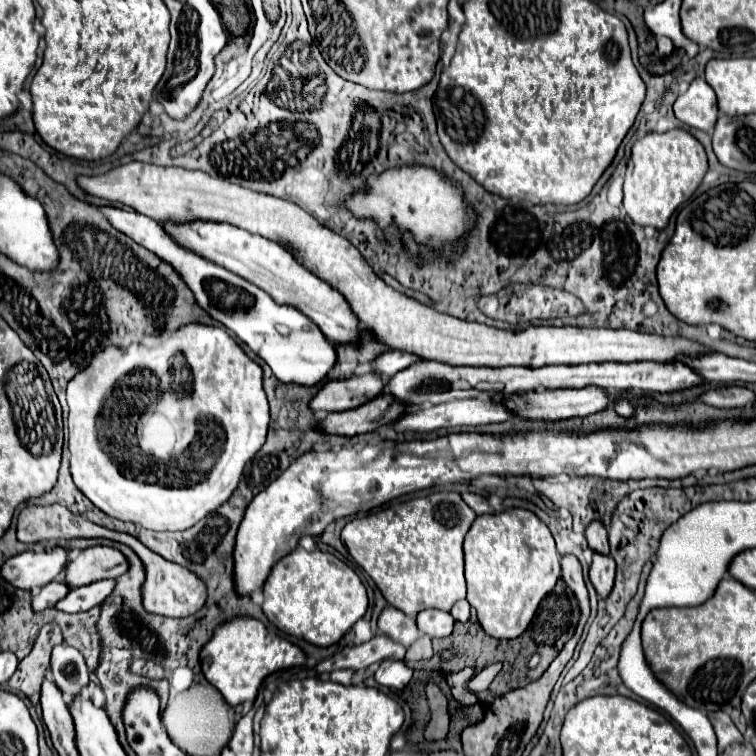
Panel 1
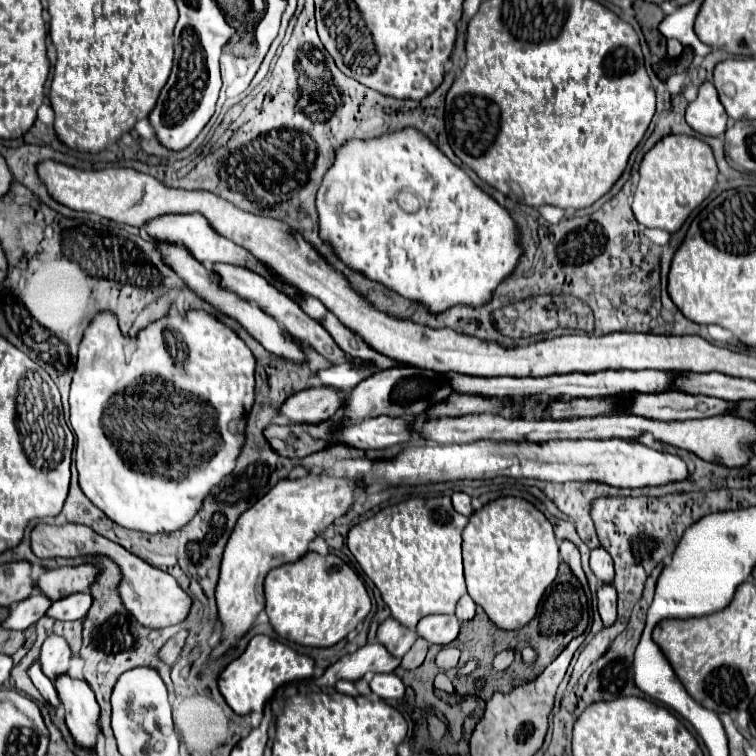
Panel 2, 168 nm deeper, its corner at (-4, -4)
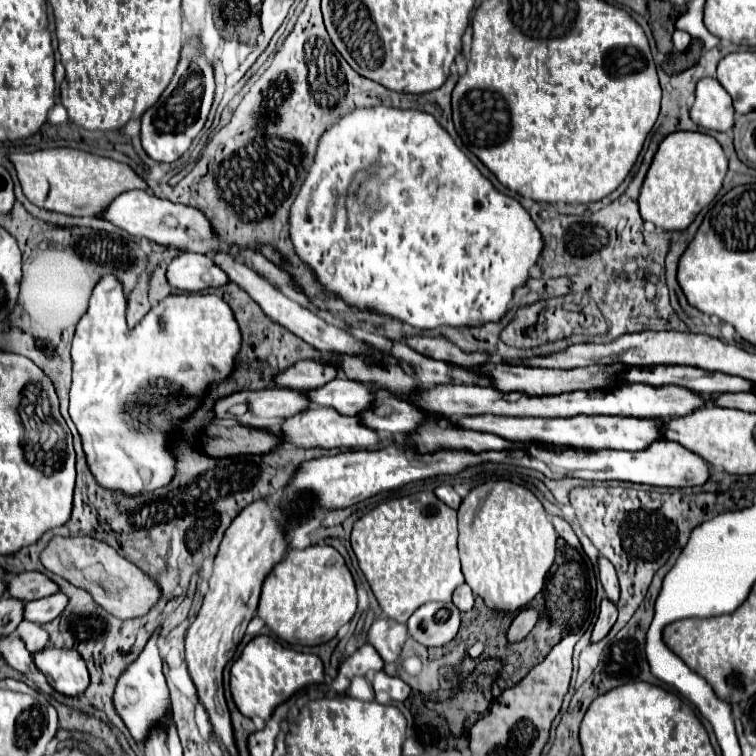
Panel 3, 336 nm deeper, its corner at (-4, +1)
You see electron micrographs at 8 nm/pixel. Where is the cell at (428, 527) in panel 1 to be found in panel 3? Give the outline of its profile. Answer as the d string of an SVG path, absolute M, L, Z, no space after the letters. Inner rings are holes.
M418 491L408 497L380 503L354 523L350 543L384 617L394 619L398 623L406 623L410 613L414 613L414 609L428 601L452 601L454 589L464 583L456 539L456 511L446 507L432 491Z

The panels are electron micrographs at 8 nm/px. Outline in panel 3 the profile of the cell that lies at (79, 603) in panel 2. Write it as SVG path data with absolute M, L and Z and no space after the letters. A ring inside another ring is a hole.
M54 593L50 597L44 597L44 599L34 599L30 603L26 603L26 609L24 609L24 619L26 621L32 621L32 623L48 623L52 619L56 619L64 607L66 607L68 599L66 595L62 593Z

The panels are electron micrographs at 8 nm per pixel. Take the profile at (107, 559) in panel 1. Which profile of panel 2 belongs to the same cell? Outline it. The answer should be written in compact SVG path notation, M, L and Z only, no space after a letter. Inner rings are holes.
M80 564L80 566L62 566L42 574L36 580L36 586L50 598L60 600L74 592L88 590L100 576L100 568L94 564Z

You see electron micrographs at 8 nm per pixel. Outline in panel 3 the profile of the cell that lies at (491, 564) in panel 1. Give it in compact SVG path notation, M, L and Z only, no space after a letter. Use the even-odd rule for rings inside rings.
M496 481L472 521L460 523L458 549L466 583L492 609L522 609L544 587L544 577L554 563L556 539L542 503L530 489L512 481Z

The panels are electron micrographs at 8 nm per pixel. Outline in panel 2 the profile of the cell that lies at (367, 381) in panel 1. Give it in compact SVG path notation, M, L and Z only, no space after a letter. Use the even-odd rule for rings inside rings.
M330 386L302 390L292 398L288 398L282 406L282 414L288 416L292 422L300 422L300 424L326 422L340 410L342 410L342 396L338 394L338 390Z

